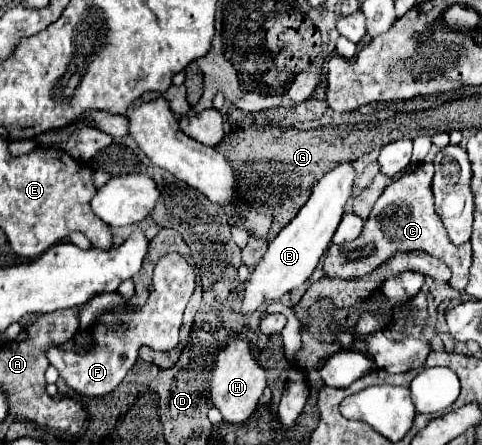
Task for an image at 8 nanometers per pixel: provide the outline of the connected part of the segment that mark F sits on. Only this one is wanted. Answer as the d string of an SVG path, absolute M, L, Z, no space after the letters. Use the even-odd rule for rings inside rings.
M166 254L158 260L154 268L154 290L152 304L144 304L142 308L118 306L112 312L104 312L98 322L92 324L90 332L94 344L88 352L52 352L48 350L50 364L60 372L60 376L72 386L76 392L96 398L110 394L126 376L126 372L134 366L138 358L138 350L142 346L150 346L154 350L166 352L178 344L178 330L182 324L184 308L194 292L194 268L186 262L182 254Z

